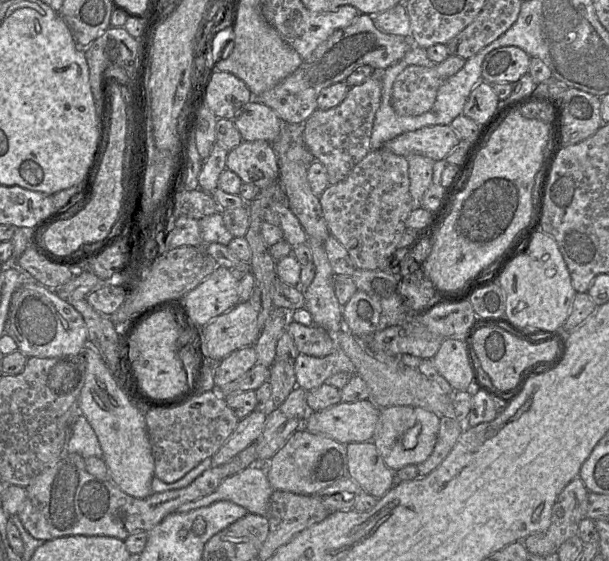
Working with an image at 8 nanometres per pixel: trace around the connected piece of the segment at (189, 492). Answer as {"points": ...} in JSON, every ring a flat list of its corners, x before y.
{"points":[[63,451,52,465,44,469,25,487,26,499,21,505,17,516,33,538,45,542,76,535,107,536,124,541,134,533,148,532,168,514,175,512,179,506,212,494,224,479,225,471,223,466,215,466,206,470,185,488,153,493,147,498,137,499,121,491,112,480,100,479,89,474,85,468,84,458,79,454]]}

